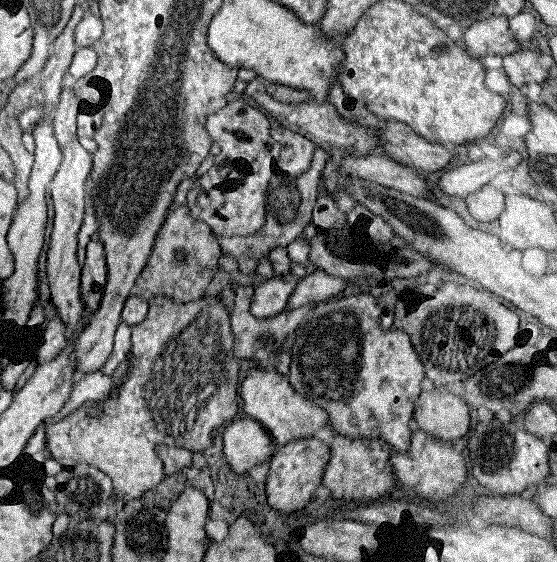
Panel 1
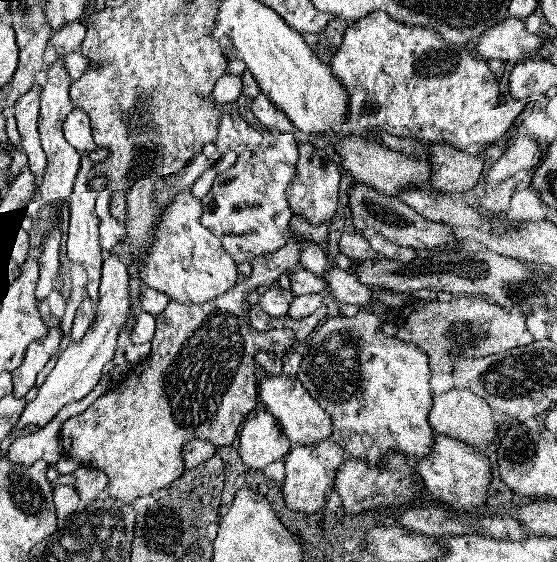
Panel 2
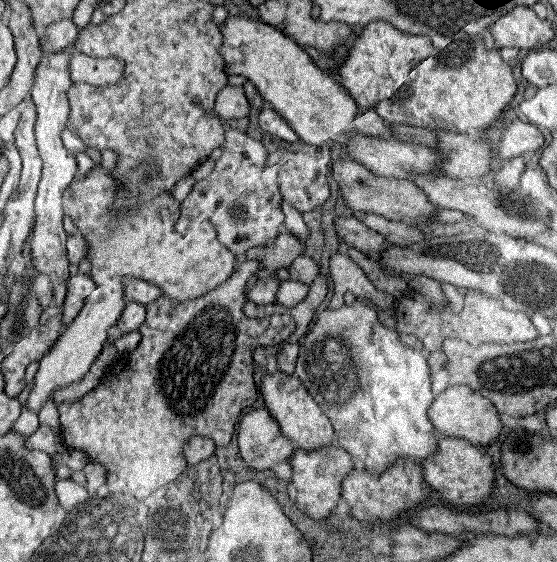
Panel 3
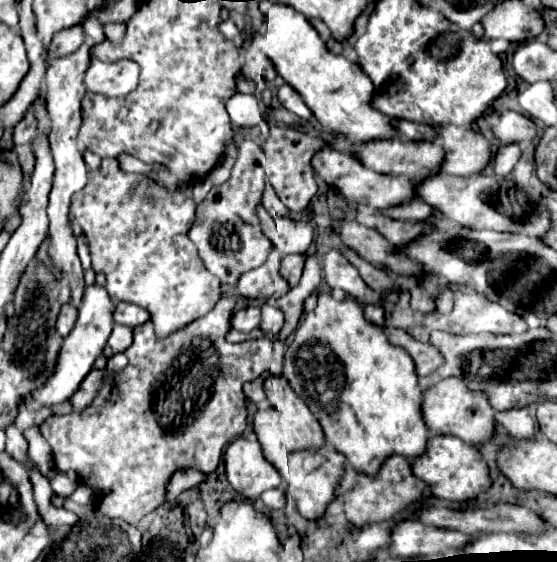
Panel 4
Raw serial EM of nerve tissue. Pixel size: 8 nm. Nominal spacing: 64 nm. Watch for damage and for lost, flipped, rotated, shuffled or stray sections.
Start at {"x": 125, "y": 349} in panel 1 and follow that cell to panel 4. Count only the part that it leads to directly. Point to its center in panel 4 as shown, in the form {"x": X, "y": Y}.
{"x": 121, "y": 339}

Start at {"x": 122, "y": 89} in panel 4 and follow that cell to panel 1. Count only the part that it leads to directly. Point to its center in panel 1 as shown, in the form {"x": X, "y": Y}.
{"x": 85, "y": 59}

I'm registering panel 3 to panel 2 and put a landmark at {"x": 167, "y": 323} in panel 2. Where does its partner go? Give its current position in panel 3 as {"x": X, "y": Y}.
{"x": 158, "y": 314}

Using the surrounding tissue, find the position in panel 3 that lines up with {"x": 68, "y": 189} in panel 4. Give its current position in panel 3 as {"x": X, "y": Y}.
{"x": 56, "y": 182}

